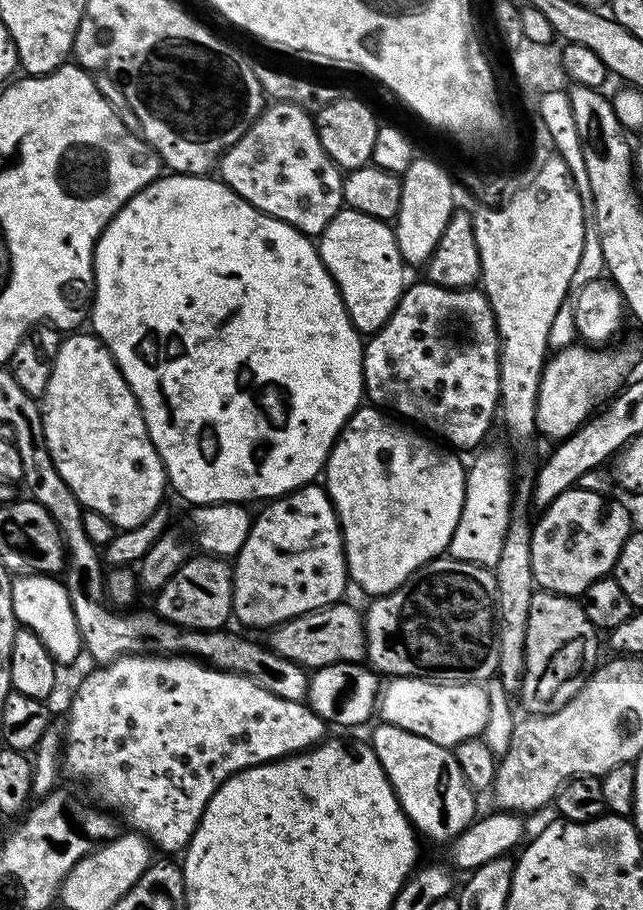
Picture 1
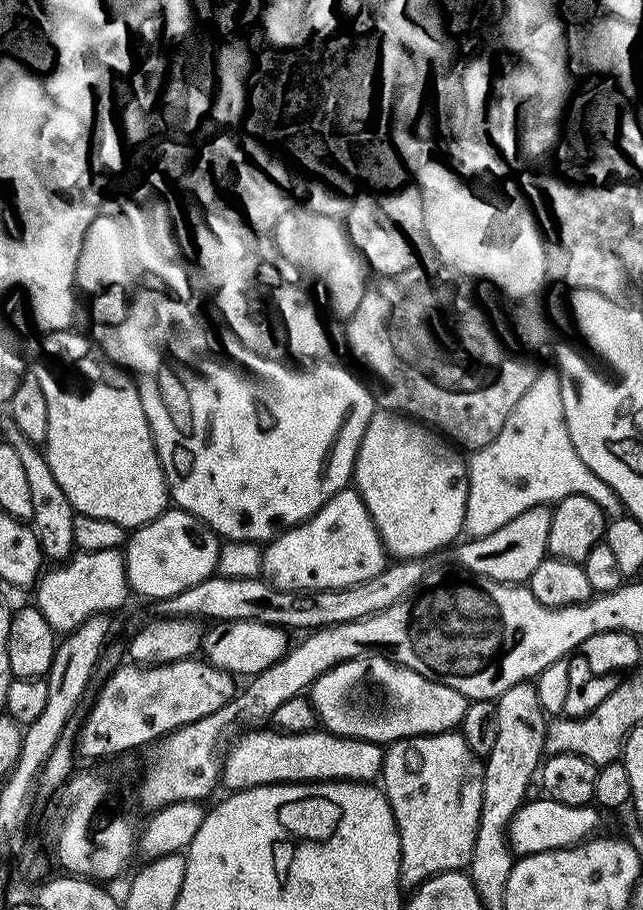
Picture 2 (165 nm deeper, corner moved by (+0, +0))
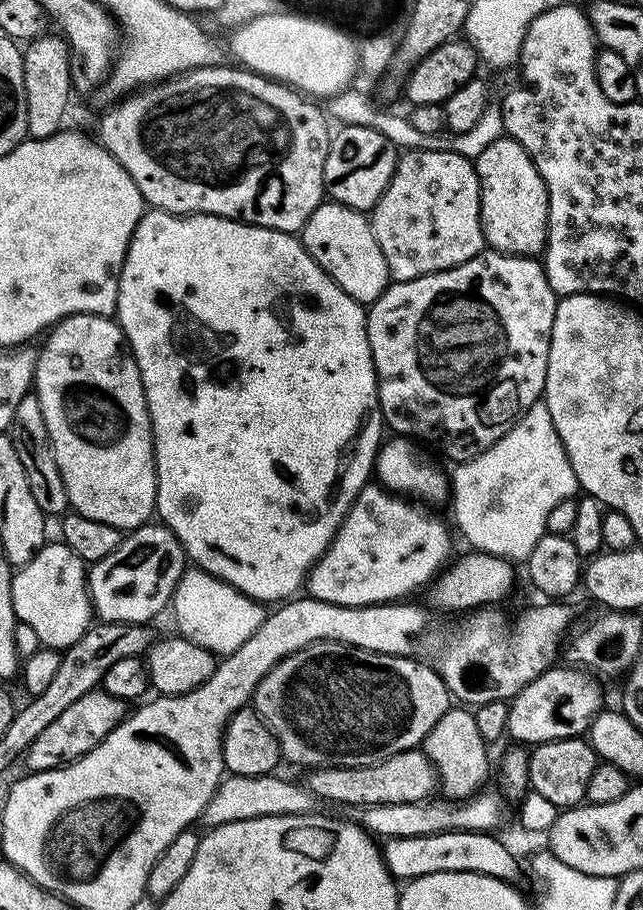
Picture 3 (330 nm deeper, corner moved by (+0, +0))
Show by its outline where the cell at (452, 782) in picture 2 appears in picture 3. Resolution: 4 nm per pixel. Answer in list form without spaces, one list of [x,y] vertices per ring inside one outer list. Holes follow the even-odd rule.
[[[452,706],[442,718],[430,730],[430,734],[424,739],[422,750],[428,755],[428,760],[435,766],[438,777],[438,788],[442,793],[445,792],[447,799],[452,802],[459,802],[475,796],[477,792],[485,787],[484,779],[488,776],[488,752],[486,742],[482,734],[478,734],[478,722],[476,721],[475,711],[469,710],[464,706]]]

